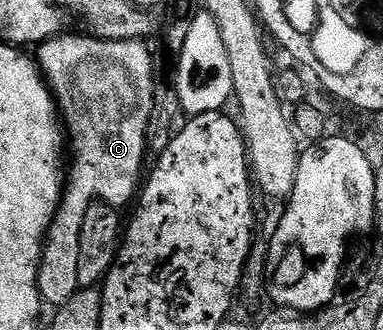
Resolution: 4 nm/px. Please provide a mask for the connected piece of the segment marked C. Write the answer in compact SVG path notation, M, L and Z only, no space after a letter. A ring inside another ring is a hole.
M64 33L55 39L38 44L37 62L39 70L47 80L54 95L69 140L69 178L63 189L63 200L51 219L51 228L43 245L43 261L39 265L39 297L51 309L65 305L80 290L77 281L77 257L81 245L81 221L85 221L85 209L93 202L108 203L116 209L136 196L144 174L146 130L149 126L150 110L153 109L155 87L155 60L152 48L137 39L97 39L90 34L70 35Z

